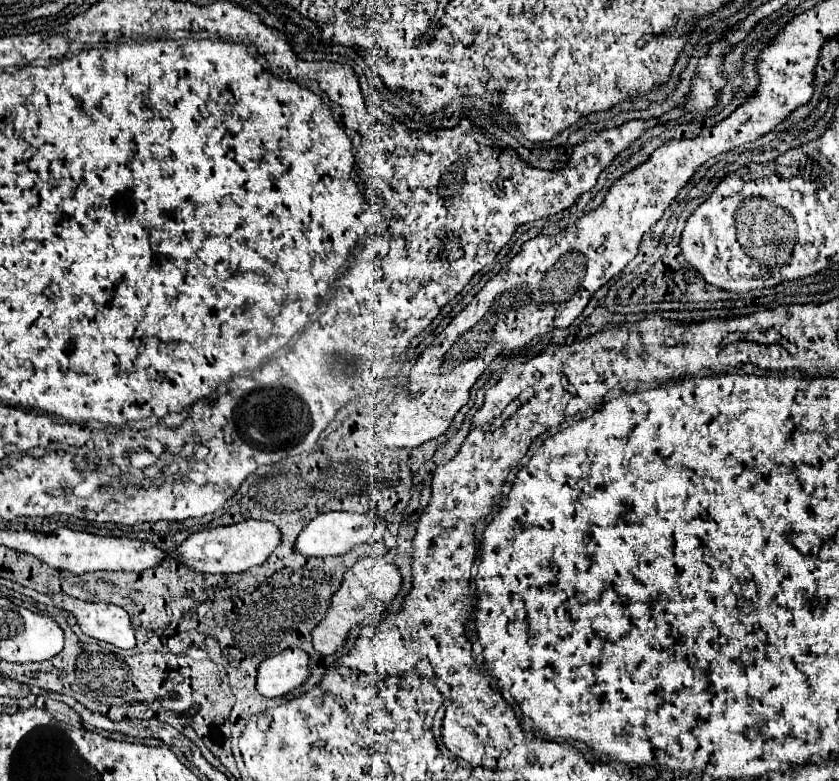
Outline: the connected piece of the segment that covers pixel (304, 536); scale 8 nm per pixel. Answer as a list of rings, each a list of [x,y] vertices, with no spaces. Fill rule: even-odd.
[[[323,512],[315,516],[297,536],[295,540],[295,552],[307,554],[313,558],[325,558],[325,556],[337,556],[349,552],[353,546],[369,542],[369,540],[381,540],[385,534],[385,522],[381,518],[363,516],[357,512]]]

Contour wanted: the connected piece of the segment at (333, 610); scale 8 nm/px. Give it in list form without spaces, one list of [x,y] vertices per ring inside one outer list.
[[[365,556],[357,560],[347,570],[347,574],[343,574],[343,582],[339,590],[331,596],[331,606],[327,614],[311,630],[315,650],[323,656],[337,652],[337,648],[343,646],[343,640],[347,638],[351,628],[355,628],[359,622],[363,622],[371,614],[381,614],[389,606],[393,596],[399,592],[399,586],[401,586],[401,574],[397,566],[393,566],[389,560],[373,558],[373,556]]]

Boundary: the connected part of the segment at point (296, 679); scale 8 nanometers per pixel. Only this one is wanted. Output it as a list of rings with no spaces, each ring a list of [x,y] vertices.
[[[287,648],[259,664],[255,686],[267,698],[281,698],[301,686],[307,676],[309,656],[299,648]]]

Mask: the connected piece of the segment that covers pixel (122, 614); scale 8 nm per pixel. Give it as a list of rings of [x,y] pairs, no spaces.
[[[63,593],[51,596],[55,603],[52,606],[69,610],[77,618],[77,624],[83,630],[83,634],[125,650],[135,646],[135,636],[131,630],[129,616],[121,606],[103,604],[103,602],[97,602],[97,604],[83,602],[83,600],[65,596]]]

